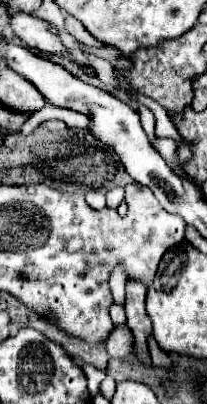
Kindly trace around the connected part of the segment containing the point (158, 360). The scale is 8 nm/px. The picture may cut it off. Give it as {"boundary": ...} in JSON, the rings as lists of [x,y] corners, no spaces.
{"boundary":[[[152,334],[148,337],[148,350],[150,350],[150,358],[152,358],[152,364],[154,364],[154,366],[164,368],[164,370],[168,370],[168,368],[172,366],[168,354],[166,354],[158,344],[156,344],[156,340],[154,340]]]}

